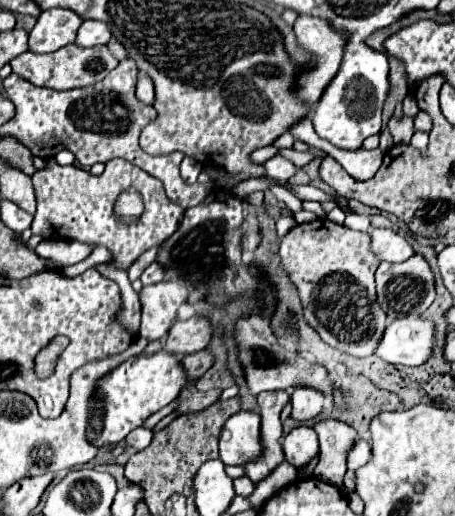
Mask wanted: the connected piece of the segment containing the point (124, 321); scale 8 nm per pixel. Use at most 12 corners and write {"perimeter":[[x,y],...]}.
{"perimeter":[[98,265],[102,276],[120,286],[122,306],[116,322],[130,334],[140,328],[140,302],[126,272]]}

